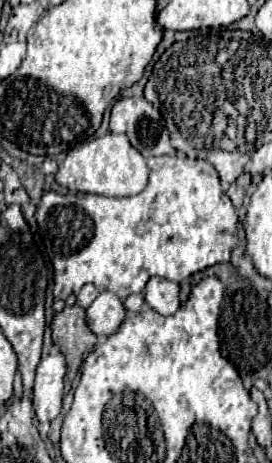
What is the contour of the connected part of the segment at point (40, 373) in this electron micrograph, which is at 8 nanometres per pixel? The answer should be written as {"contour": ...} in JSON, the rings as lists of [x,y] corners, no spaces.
{"contour":[[[51,353],[39,361],[33,389],[33,411],[37,421],[49,423],[61,413],[63,377],[65,357],[61,353]]]}

